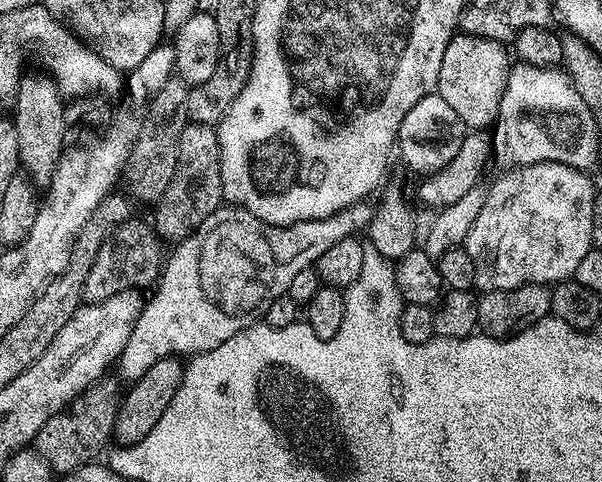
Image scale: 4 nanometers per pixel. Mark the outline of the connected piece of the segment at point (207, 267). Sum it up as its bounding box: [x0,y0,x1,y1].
[119,202,375,382]

